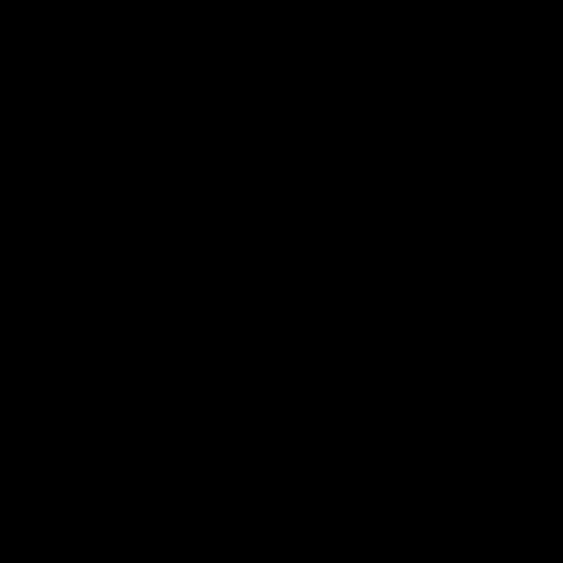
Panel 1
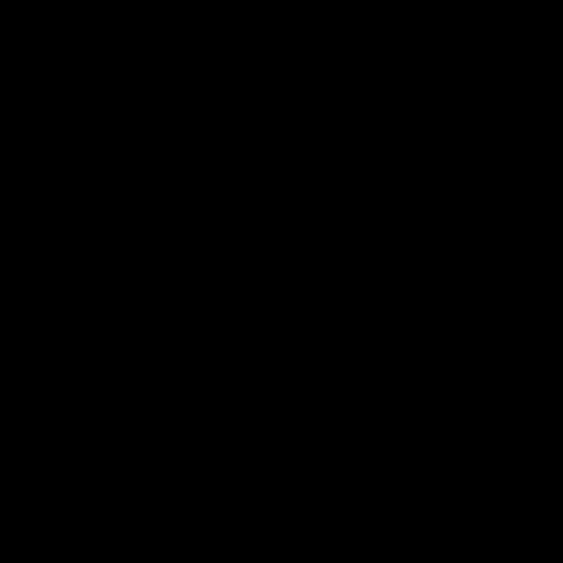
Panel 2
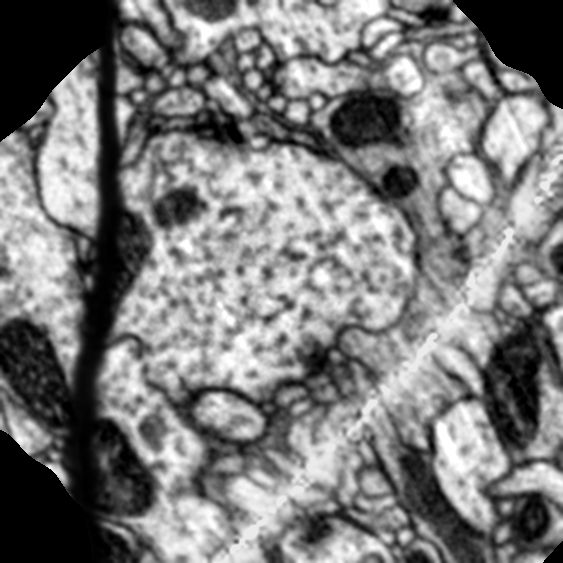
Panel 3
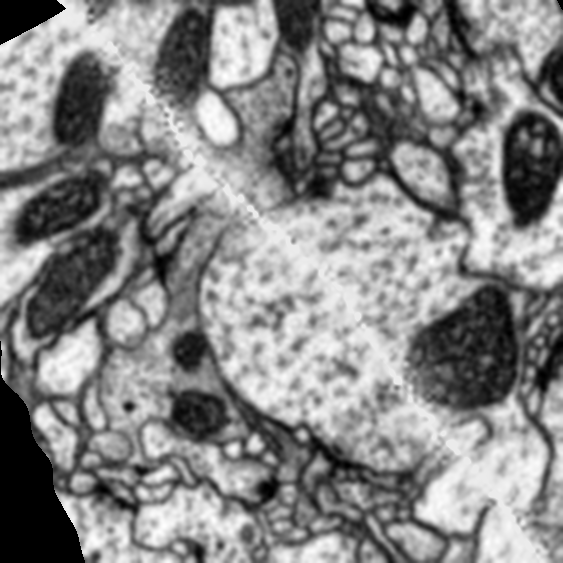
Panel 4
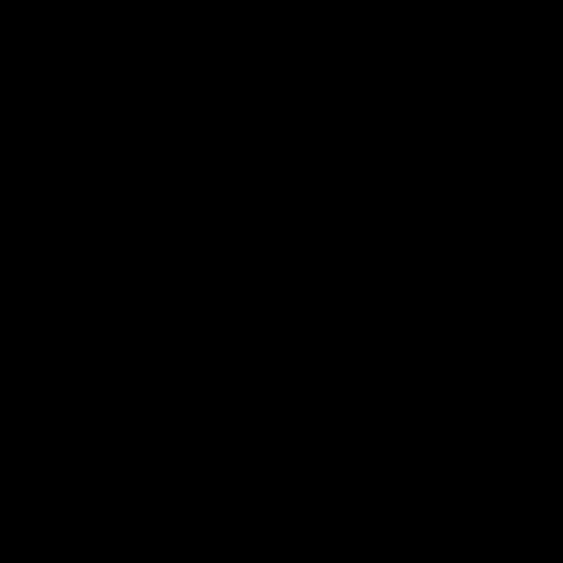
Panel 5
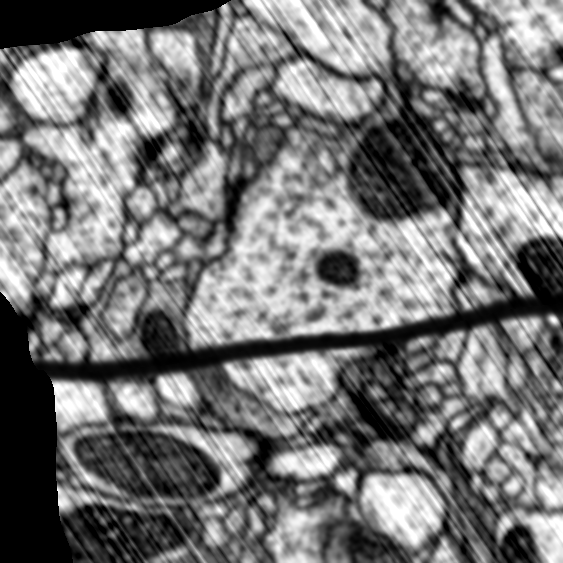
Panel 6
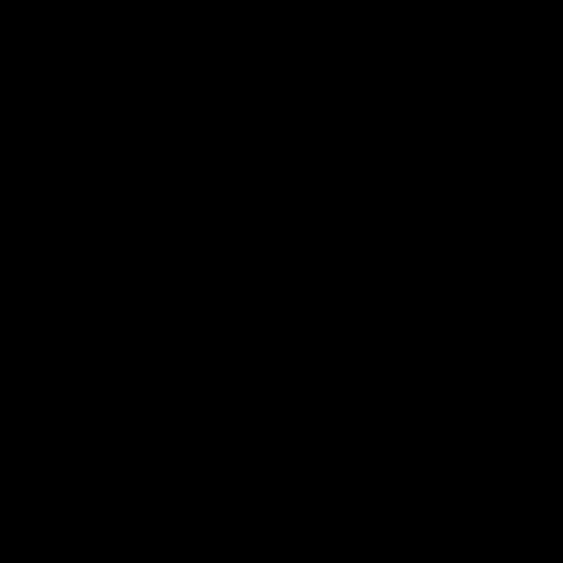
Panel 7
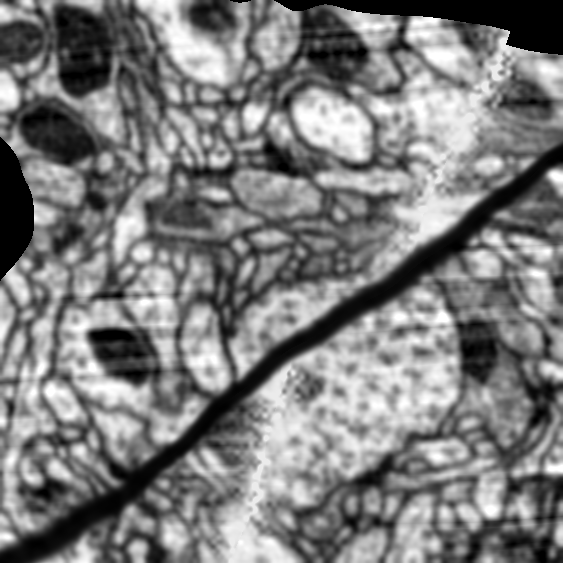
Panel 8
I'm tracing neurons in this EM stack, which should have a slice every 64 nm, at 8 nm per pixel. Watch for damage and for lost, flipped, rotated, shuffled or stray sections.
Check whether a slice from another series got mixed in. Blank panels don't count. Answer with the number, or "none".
none

